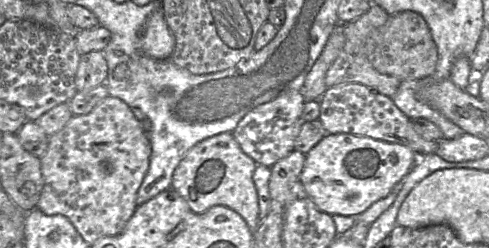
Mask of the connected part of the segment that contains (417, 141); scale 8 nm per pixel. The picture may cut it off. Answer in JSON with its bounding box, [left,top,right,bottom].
[318,83,439,154]

